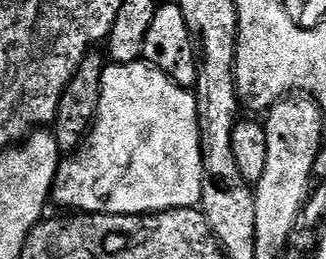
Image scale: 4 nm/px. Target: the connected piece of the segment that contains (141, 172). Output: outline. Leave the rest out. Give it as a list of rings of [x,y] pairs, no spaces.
[[[147,62],[134,64],[107,65],[108,69],[100,76],[98,99],[96,101],[96,118],[86,137],[86,143],[79,150],[71,153],[67,158],[61,159],[60,169],[52,187],[51,199],[56,200],[68,210],[79,210],[84,214],[122,214],[123,216],[145,216],[151,212],[165,212],[175,208],[195,208],[202,198],[202,154],[200,153],[200,131],[198,130],[198,114],[196,113],[196,97],[187,88],[180,88],[166,74],[162,74]]]

